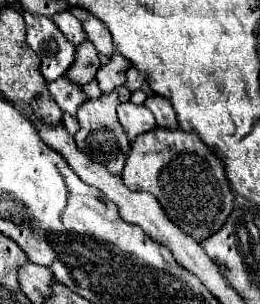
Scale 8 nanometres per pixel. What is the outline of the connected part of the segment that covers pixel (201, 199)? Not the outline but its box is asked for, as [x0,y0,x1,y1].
[121,128,233,242]

